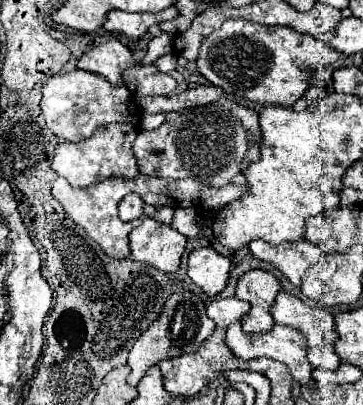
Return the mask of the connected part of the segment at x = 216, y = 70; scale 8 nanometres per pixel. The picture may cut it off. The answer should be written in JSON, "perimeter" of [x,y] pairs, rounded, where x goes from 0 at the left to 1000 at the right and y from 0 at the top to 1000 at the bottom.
{"perimeter":[[[628,47],[601,77],[590,77],[579,91],[562,96],[545,136],[545,175],[595,215],[617,220],[628,235],[656,235],[700,254],[722,259],[777,259],[804,264],[848,220],[860,185],[931,146],[953,141],[948,131],[931,131],[926,121],[909,121],[909,111],[893,111],[882,96],[860,86],[810,81],[799,67],[733,67],[700,52],[678,47]]]}

